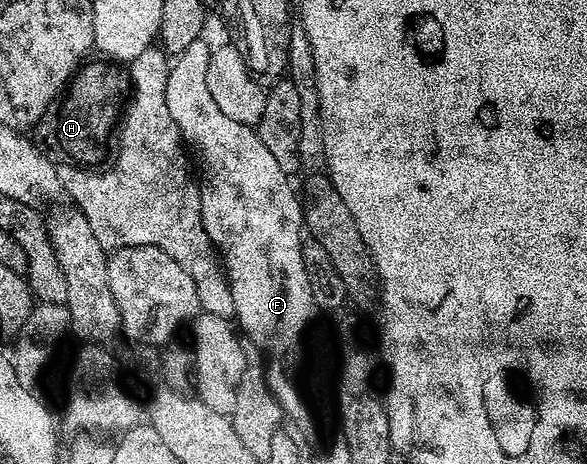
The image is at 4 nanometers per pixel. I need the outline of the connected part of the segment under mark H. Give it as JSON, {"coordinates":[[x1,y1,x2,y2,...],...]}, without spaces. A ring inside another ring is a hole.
{"coordinates":[[89,59,78,68,73,74,68,85,43,111,39,123,31,130,31,140,37,149,54,165,73,165,76,167,97,167,100,161,108,162,115,149,115,134,119,129,119,122,122,120,123,110,127,105,127,98,131,93,131,82,128,72,120,64,109,59,93,61]]}

